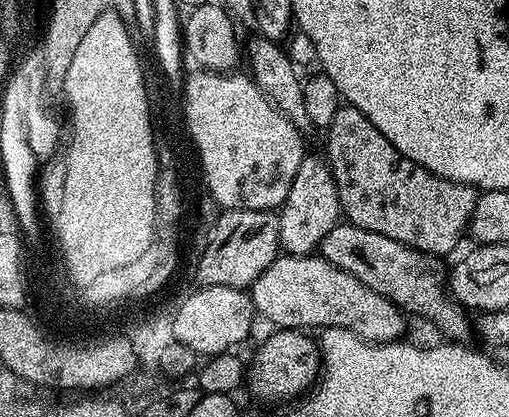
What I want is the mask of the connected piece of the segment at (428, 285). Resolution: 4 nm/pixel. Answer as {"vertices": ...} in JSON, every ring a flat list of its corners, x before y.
{"vertices":[[347,221,337,223,326,237,322,237,318,248,319,258,330,261,338,269,350,273,350,277,358,277,362,285,374,289,374,293,382,293,382,297,389,299,394,306,409,316,421,315,424,319,429,319,442,334,445,340,451,341,456,345,464,345,469,342,468,338,473,338,474,323,470,318,469,312,462,306,457,299,450,294,450,275,439,258,434,255,427,255,410,245,402,245,402,241,394,241,394,237,382,237,382,233,374,233,370,229,362,229,358,225]]}

